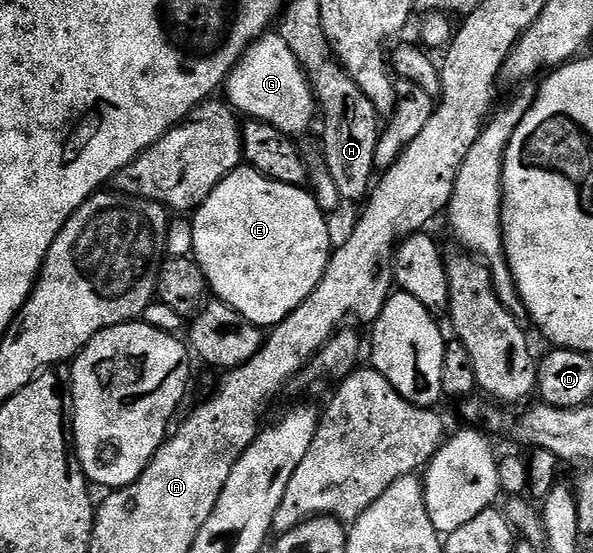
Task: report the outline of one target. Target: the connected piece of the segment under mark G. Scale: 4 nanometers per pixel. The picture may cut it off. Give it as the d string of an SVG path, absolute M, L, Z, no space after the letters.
M269 30L255 40L253 44L244 51L243 58L236 63L232 73L226 81L226 100L237 113L245 117L261 120L270 126L277 128L279 132L284 132L287 136L300 138L300 135L312 124L312 119L317 119L318 105L316 97L312 95L312 85L308 82L303 68L301 68L298 58L294 58L294 53L290 51L290 46L282 42L279 31Z

